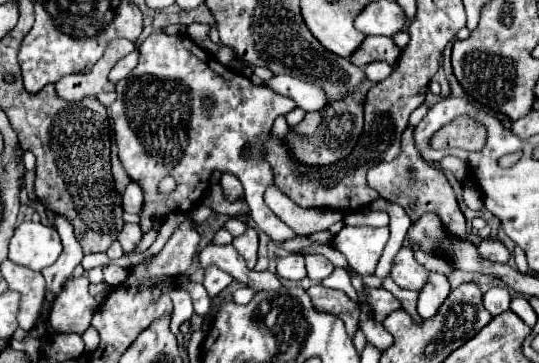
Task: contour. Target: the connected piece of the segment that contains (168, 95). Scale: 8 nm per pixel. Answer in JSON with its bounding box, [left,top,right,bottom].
[110,32,298,244]

